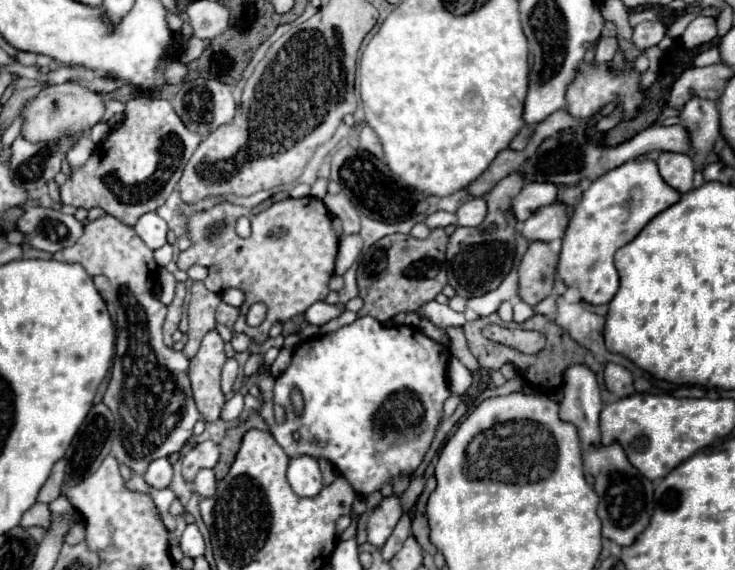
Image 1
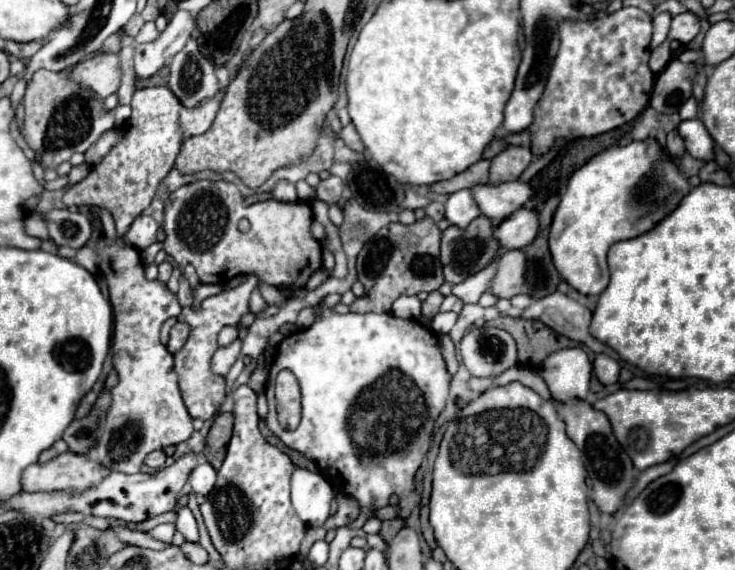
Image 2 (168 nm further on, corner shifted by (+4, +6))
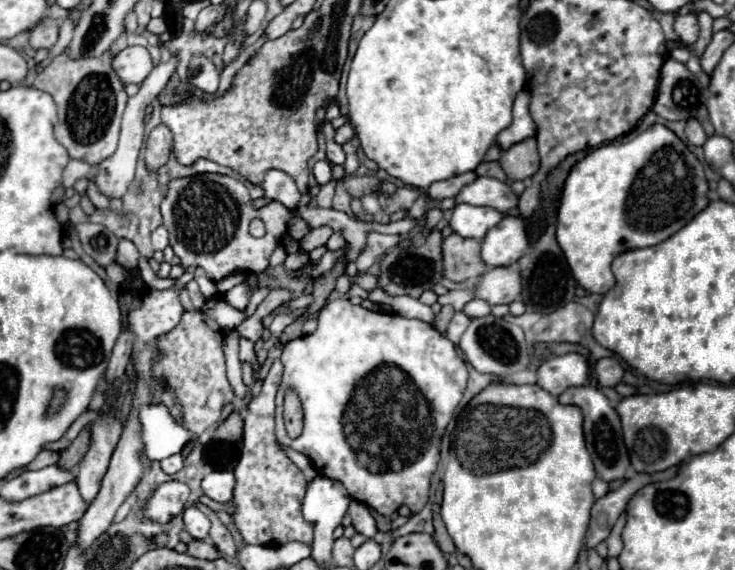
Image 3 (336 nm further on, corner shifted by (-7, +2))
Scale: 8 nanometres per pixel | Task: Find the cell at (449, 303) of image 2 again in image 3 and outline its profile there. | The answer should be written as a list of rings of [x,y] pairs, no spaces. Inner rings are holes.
[[[455,311],[453,319],[451,319],[449,327],[447,327],[445,337],[447,337],[449,341],[453,341],[455,345],[459,345],[461,335],[463,335],[463,333],[465,333],[465,329],[469,327],[469,323],[471,323],[471,317],[467,317],[463,311]]]

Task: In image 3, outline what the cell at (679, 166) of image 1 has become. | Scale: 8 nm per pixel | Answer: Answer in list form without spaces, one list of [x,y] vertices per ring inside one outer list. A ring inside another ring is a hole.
[[[689,119],[689,121],[687,121],[685,135],[687,135],[689,145],[703,145],[703,141],[707,139],[707,135],[705,135],[705,131],[703,131],[703,127],[699,125],[697,119]]]

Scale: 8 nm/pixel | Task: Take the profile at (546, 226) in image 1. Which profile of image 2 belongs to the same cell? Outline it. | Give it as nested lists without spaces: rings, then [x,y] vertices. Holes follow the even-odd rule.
[[[516,209],[494,227],[494,239],[502,249],[524,249],[538,235],[538,217],[530,209]]]

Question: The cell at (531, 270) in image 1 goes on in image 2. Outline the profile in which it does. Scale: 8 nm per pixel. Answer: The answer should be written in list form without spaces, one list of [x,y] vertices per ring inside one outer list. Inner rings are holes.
[[[520,249],[506,251],[496,265],[496,275],[490,283],[490,293],[504,299],[518,295],[524,287],[524,271],[526,271],[524,251]]]

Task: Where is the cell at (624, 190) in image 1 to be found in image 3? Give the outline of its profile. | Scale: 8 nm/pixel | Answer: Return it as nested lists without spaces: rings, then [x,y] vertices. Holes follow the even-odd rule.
[[[653,125],[627,143],[609,143],[589,153],[569,173],[557,215],[557,243],[577,283],[589,293],[605,295],[615,285],[611,261],[623,251],[651,247],[677,233],[707,207],[707,191],[703,165],[665,125]]]

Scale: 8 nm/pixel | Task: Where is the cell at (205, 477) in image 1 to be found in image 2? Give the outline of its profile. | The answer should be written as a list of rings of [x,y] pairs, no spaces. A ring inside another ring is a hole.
[[[200,461],[190,475],[192,491],[198,495],[208,495],[216,485],[216,469],[208,461]]]

